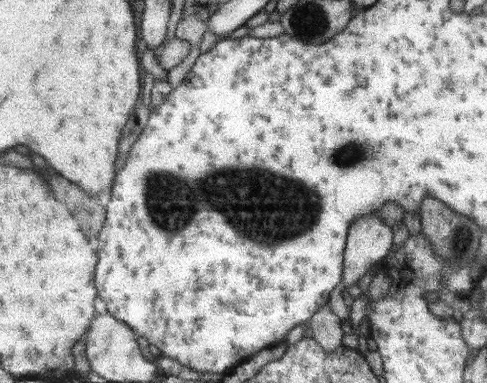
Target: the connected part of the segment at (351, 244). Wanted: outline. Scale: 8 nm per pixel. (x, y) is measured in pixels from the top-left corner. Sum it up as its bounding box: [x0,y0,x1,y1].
[342,211,392,285]

